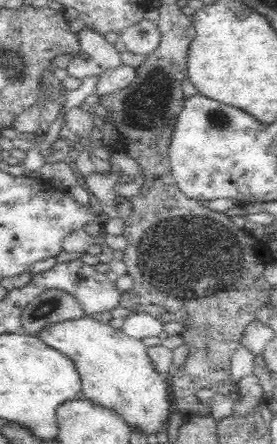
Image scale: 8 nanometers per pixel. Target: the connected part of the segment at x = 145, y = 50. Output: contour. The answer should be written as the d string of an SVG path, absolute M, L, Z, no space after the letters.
M144 18L138 23L122 28L119 33L126 50L133 54L146 56L152 53L161 42L161 33L156 23Z

